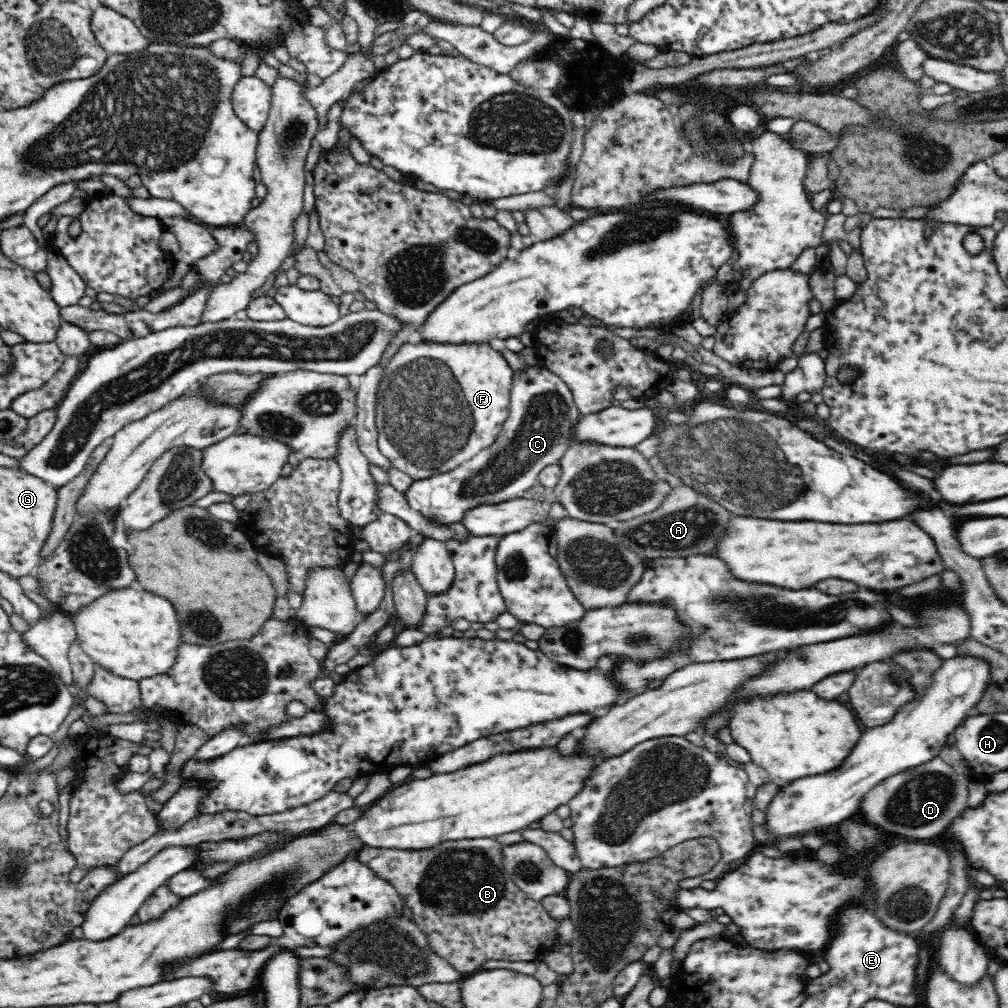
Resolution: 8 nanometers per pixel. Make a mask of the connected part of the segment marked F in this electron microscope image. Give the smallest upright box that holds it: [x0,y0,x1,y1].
[375,340,514,481]

